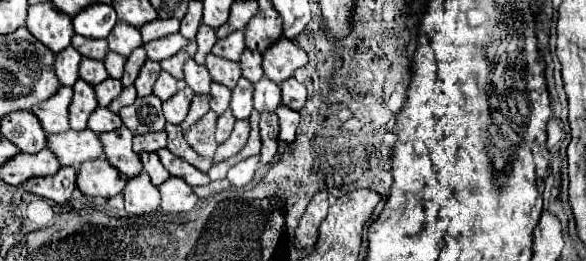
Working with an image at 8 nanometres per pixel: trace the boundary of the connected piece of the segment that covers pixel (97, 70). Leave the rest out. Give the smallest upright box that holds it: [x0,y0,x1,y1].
[80,59,108,85]

